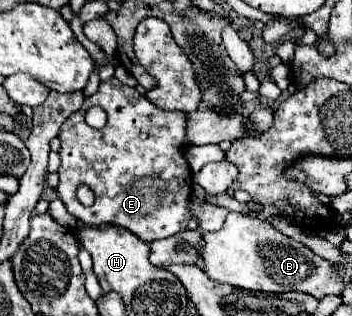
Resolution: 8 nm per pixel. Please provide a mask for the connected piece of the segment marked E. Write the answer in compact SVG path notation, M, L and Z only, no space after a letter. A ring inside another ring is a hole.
M110 78L108 82L102 82L98 92L86 98L80 110L74 112L62 124L58 140L62 144L60 148L62 164L58 168L60 182L56 190L74 218L82 220L88 226L102 226L102 224L122 226L148 244L154 240L168 238L180 230L186 230L190 222L190 194L192 194L192 170L184 156L186 148L190 146L186 140L186 112L166 112L154 106L134 88L120 84L116 78ZM92 106L100 106L108 114L108 122L102 130L94 130L84 122L84 116ZM80 184L88 184L96 196L90 208L82 206L76 200L76 188Z

